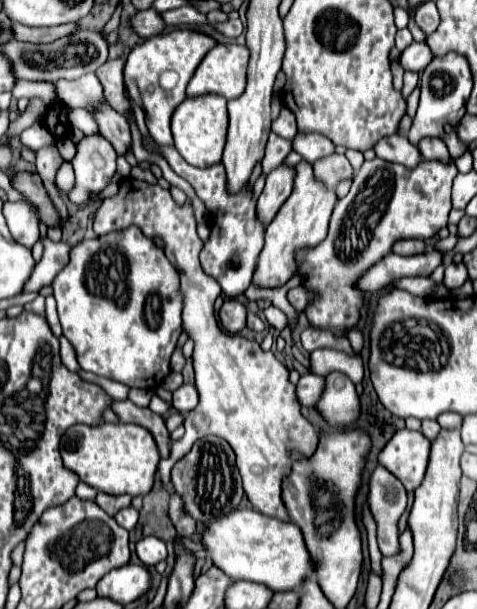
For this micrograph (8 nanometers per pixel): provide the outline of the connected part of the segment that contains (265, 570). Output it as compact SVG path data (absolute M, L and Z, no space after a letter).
M250 508L232 510L230 514L208 522L208 526L200 532L200 540L210 554L212 564L230 580L258 582L274 592L296 590L302 584L302 578L312 574L310 554L298 526Z

